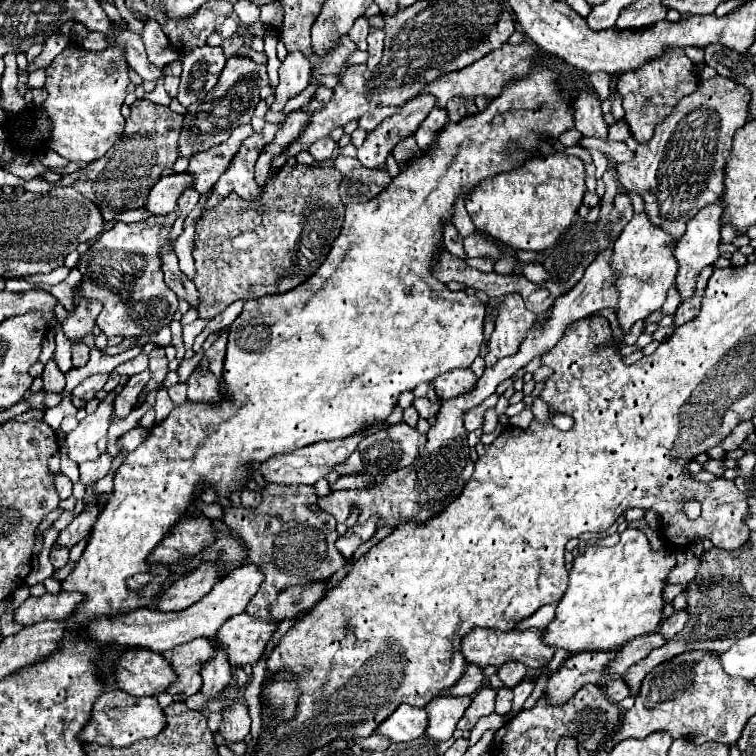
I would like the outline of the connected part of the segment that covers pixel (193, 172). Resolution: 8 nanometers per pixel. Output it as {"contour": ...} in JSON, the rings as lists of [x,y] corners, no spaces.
{"contour":[[[251,124],[239,126],[239,128],[231,130],[231,136],[223,144],[217,144],[213,148],[209,148],[207,152],[195,154],[189,160],[187,172],[189,172],[189,176],[195,178],[193,188],[199,194],[205,194],[219,180],[221,172],[225,172],[225,168],[231,164],[233,156],[239,152],[245,138],[249,138],[251,134],[253,134]]]}

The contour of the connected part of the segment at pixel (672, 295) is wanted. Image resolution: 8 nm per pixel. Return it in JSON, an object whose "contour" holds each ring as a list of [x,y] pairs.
{"contour":[[[669,288],[669,292],[667,292],[667,300],[665,300],[665,304],[657,310],[657,312],[653,312],[645,322],[653,322],[653,324],[657,324],[663,316],[669,316],[669,314],[675,314],[675,310],[677,310],[677,306],[681,304],[681,296],[677,296],[677,288]]]}

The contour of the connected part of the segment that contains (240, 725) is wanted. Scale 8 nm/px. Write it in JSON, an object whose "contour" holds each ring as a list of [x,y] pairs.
{"contour":[[[233,702],[225,710],[223,722],[219,726],[219,734],[225,738],[227,744],[241,742],[249,734],[249,726],[251,726],[251,718],[249,718],[247,706],[241,702]]]}

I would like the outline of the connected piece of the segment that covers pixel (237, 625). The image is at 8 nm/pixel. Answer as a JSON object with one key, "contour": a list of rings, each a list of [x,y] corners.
{"contour":[[[243,612],[227,620],[213,636],[213,640],[223,652],[227,652],[229,664],[233,668],[241,668],[259,660],[275,630],[277,626],[273,622],[257,620]]]}

